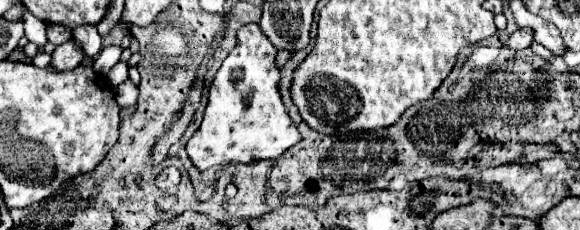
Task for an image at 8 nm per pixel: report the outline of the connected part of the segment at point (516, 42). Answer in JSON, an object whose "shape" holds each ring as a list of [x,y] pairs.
{"shape":[[[520,28],[516,34],[512,34],[508,38],[508,48],[524,50],[524,48],[530,48],[532,42],[534,42],[534,30],[532,28]]]}

